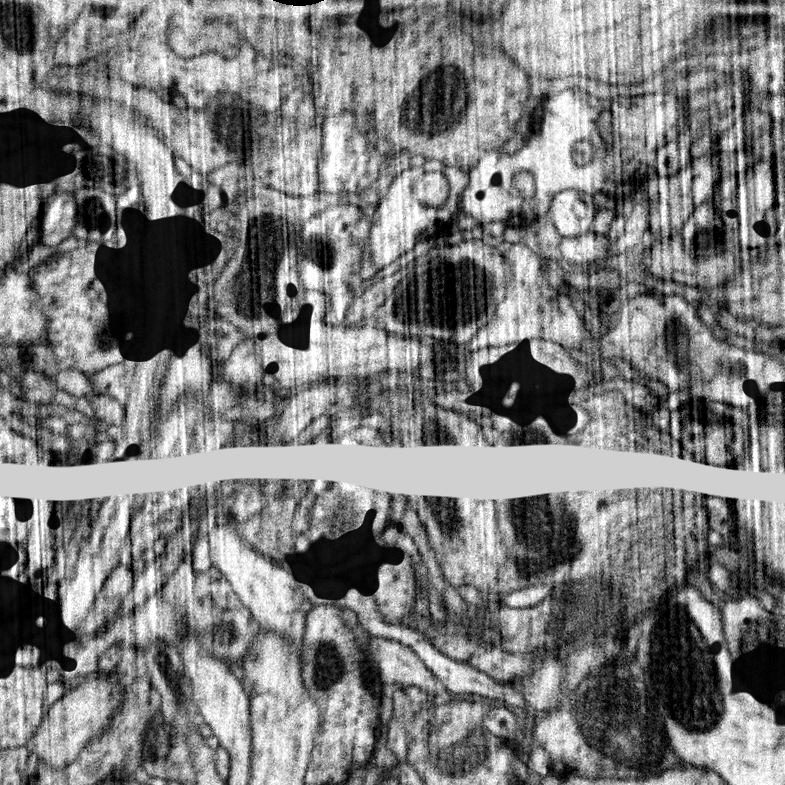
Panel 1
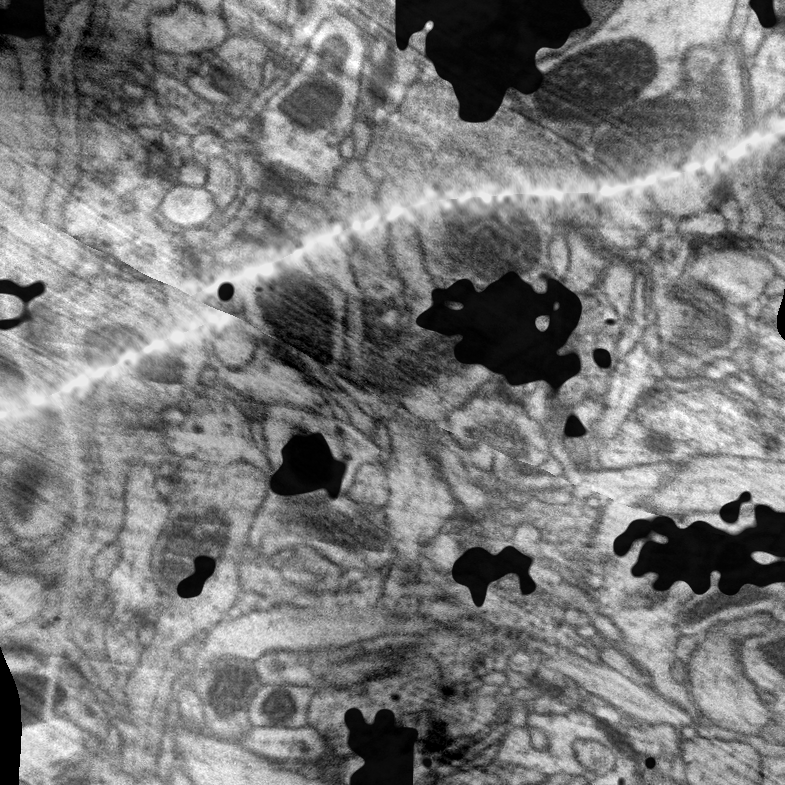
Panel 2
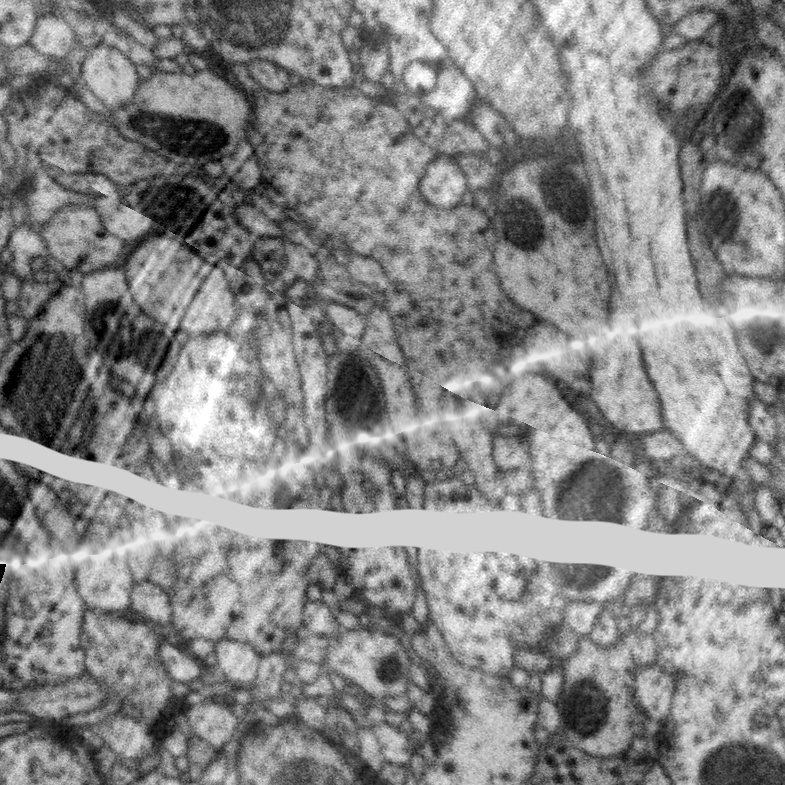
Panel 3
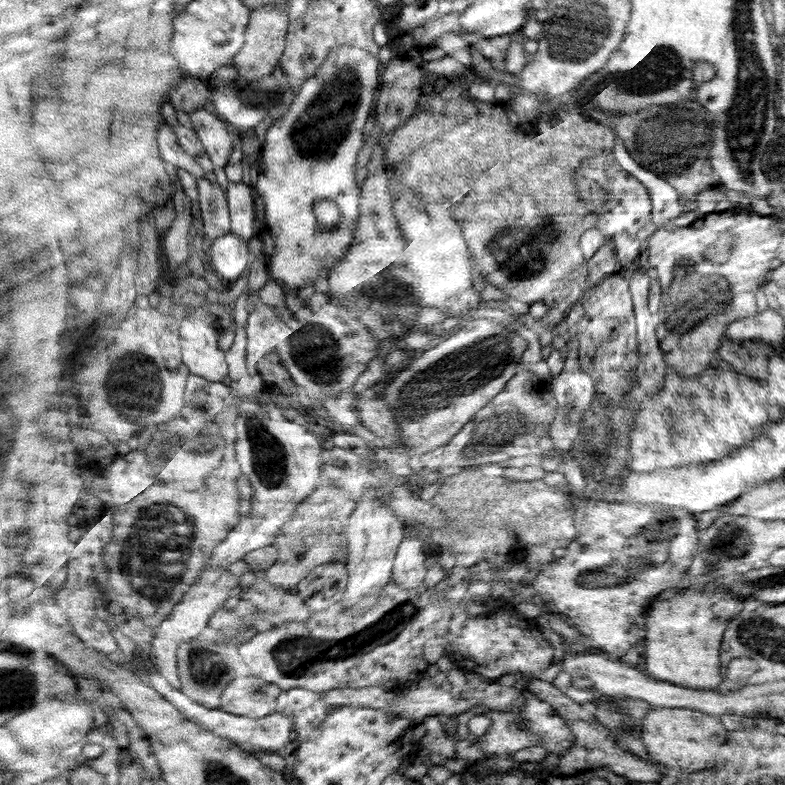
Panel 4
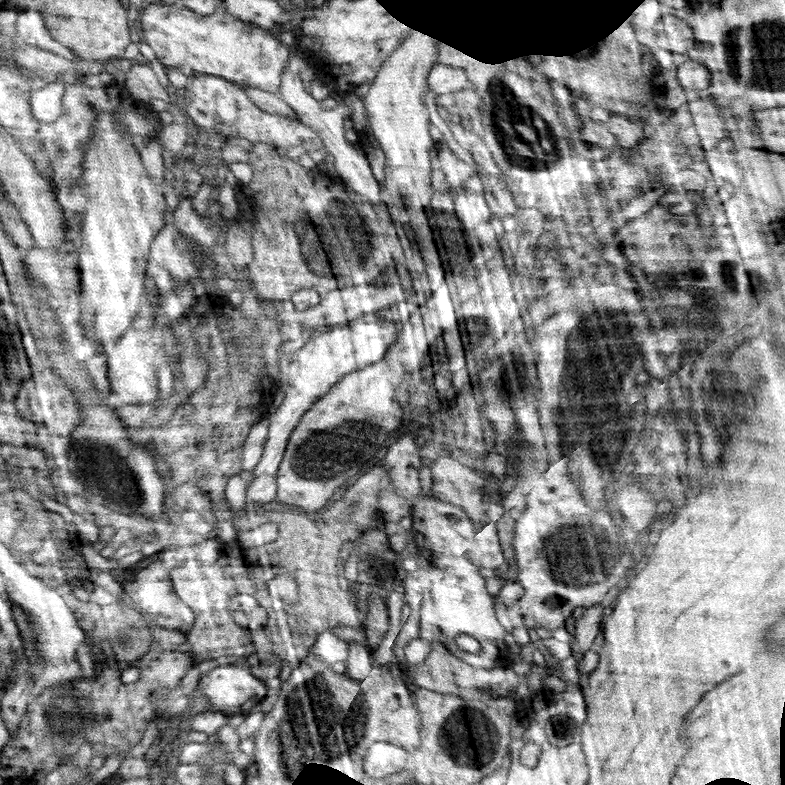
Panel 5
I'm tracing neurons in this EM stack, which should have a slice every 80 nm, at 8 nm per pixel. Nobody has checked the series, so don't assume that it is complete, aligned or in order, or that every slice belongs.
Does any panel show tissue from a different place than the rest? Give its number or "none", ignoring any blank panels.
3

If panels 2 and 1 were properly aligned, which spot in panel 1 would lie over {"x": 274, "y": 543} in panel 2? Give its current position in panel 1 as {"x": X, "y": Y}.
{"x": 241, "y": 207}

